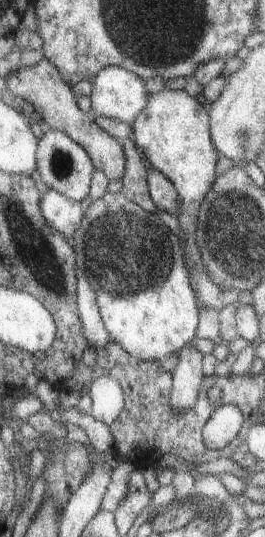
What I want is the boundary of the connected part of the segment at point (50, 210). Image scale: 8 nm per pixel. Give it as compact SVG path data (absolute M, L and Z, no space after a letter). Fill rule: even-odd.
M47 188L39 197L41 216L66 241L71 240L75 228L85 214L84 209L85 206L80 201L69 200L50 188Z

